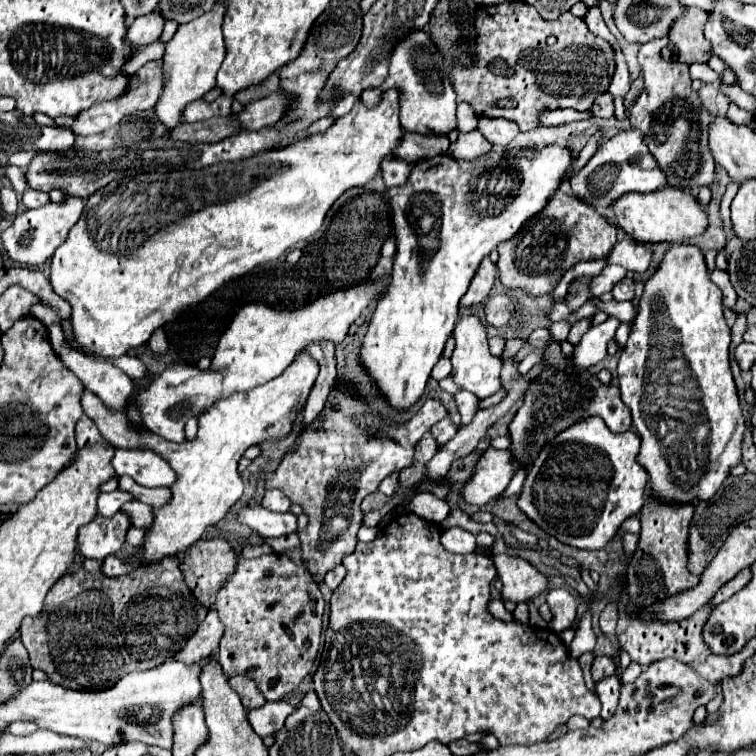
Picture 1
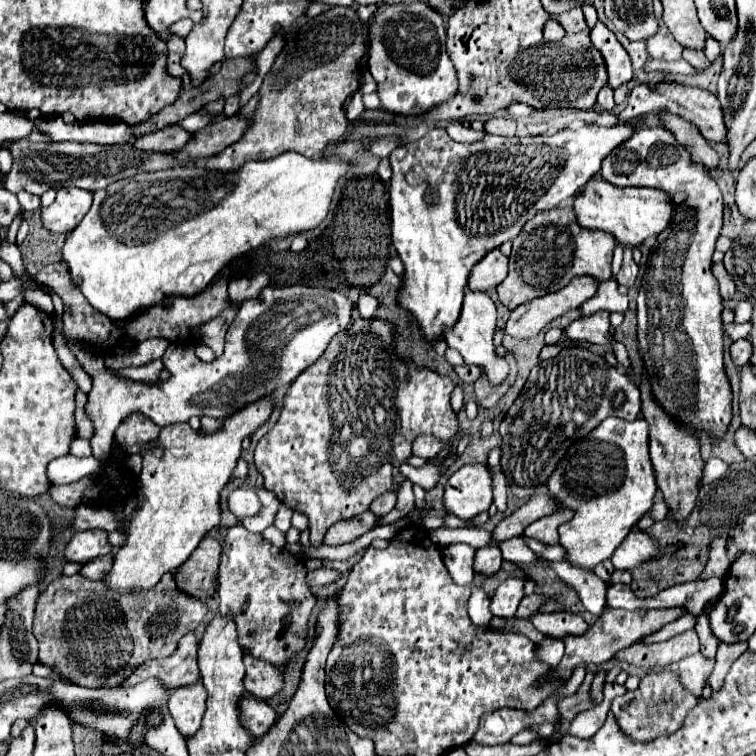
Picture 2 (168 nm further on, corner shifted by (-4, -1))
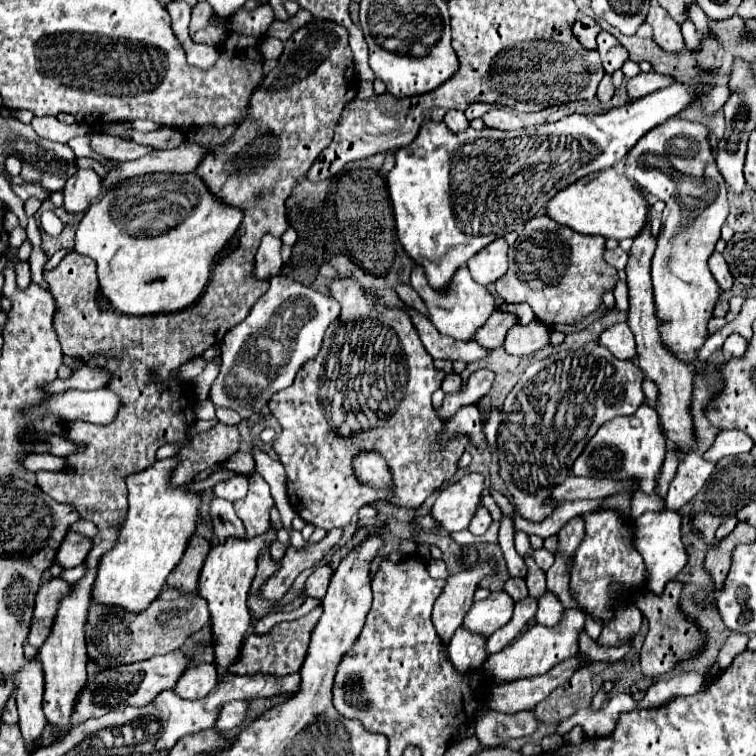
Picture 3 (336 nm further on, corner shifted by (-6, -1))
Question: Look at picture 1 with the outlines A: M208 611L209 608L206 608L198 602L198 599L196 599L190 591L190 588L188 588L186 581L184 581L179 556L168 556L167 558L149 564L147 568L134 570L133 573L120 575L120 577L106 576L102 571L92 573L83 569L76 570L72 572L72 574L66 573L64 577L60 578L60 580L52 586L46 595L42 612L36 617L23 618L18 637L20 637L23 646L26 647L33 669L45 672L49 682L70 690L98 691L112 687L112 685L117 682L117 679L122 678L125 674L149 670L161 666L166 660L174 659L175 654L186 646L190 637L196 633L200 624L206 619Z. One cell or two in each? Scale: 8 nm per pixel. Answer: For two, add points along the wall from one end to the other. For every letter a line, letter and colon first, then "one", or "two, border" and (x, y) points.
A: one

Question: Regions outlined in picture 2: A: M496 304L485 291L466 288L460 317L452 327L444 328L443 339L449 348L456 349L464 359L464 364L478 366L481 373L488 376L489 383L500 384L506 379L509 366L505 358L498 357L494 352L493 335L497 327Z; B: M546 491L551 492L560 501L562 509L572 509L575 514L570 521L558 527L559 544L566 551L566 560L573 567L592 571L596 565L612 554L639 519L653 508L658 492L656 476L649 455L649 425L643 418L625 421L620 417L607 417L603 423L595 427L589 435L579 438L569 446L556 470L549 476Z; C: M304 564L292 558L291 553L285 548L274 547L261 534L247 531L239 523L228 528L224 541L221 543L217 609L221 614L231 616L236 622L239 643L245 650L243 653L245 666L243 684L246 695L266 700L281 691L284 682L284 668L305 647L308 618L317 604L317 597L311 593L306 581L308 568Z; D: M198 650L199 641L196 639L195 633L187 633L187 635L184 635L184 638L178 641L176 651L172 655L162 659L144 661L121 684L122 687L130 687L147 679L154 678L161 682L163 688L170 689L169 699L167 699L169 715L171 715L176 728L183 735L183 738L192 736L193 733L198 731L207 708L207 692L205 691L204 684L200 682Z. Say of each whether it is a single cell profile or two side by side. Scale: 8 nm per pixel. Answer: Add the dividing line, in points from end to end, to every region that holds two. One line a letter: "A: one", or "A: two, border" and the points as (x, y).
A: one
B: one
C: two, border (245, 650), (264, 659), (283, 668)
D: two, border (199, 681), (177, 686), (171, 690)

